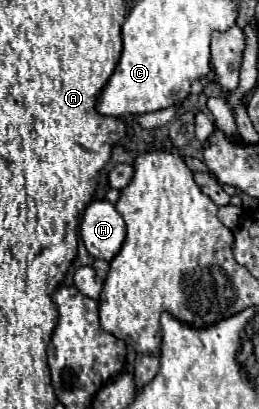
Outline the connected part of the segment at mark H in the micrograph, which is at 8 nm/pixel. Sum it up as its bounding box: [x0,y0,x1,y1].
[80,201,126,261]

